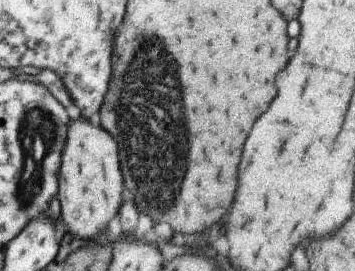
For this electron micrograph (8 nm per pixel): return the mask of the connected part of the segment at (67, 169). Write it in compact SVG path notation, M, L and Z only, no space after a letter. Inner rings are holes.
M83 118L68 122L66 144L60 154L58 168L59 221L63 229L88 242L103 232L116 214L122 202L123 180L118 164L118 152L114 140L100 128Z

